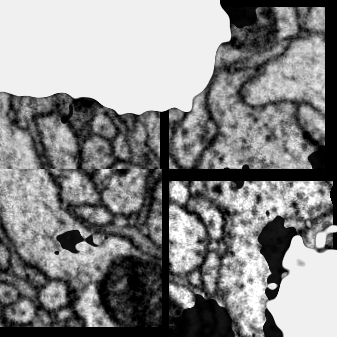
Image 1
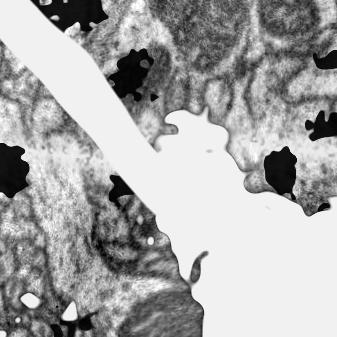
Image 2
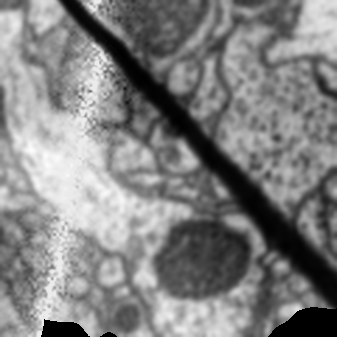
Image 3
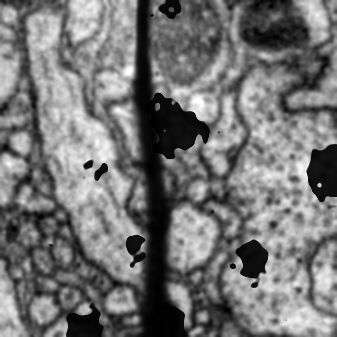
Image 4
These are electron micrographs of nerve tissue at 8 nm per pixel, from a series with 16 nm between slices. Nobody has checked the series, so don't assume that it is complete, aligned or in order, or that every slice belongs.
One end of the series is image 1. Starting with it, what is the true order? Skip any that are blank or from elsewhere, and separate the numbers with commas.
1, 2, 3, 4

